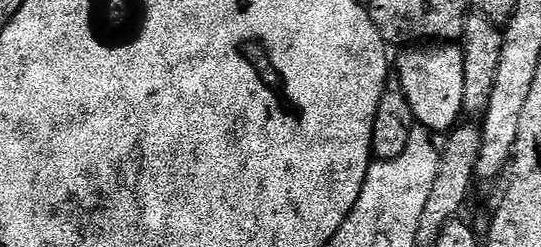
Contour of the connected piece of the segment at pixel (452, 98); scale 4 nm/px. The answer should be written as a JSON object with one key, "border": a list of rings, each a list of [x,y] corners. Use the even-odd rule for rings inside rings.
{"border":[[[427,44],[422,48],[407,48],[404,50],[407,51],[399,58],[397,77],[399,83],[403,85],[403,91],[411,104],[411,110],[415,113],[416,123],[431,132],[436,132],[435,130],[450,131],[460,121],[459,114],[464,113],[465,60],[463,59],[462,49],[455,44]]]}

